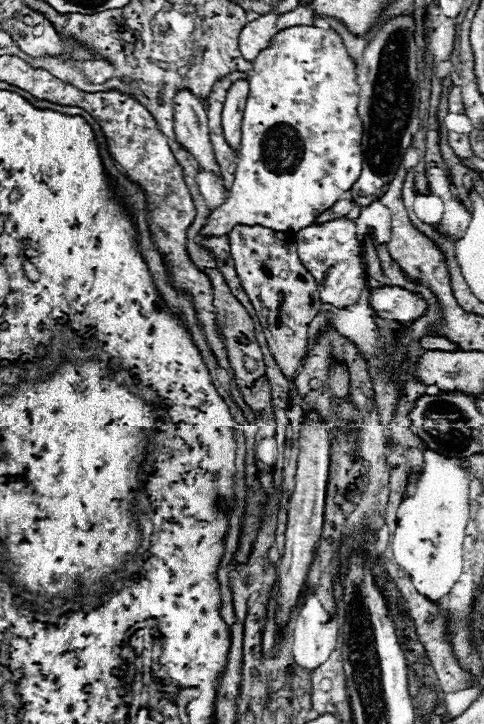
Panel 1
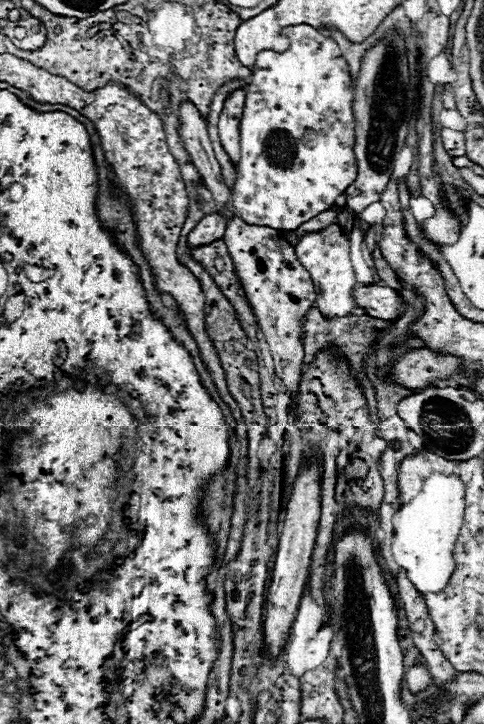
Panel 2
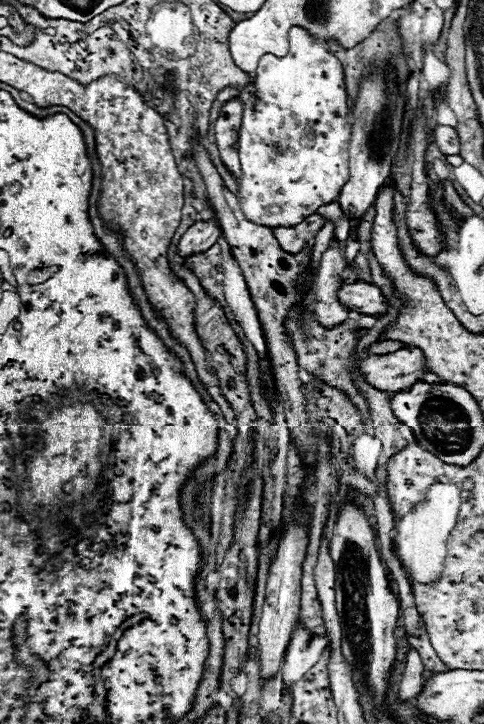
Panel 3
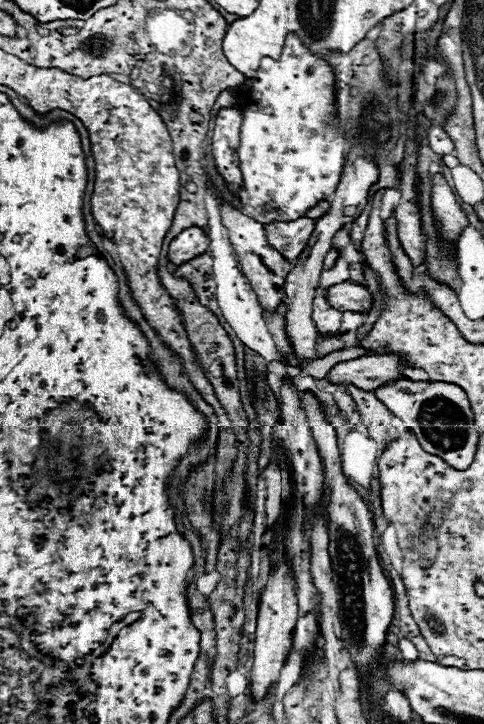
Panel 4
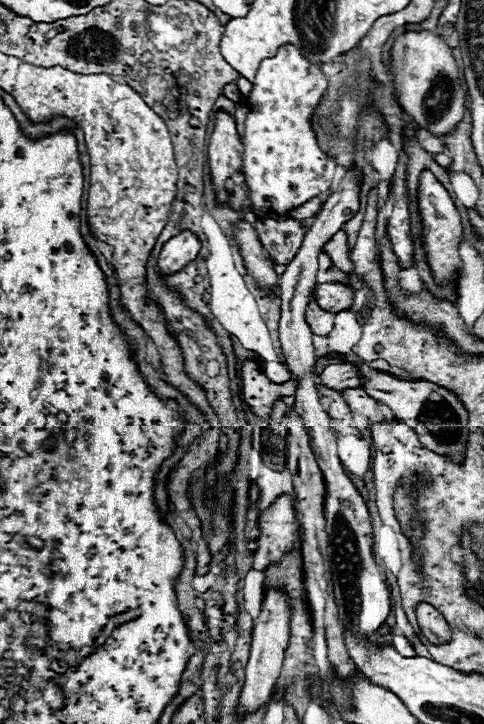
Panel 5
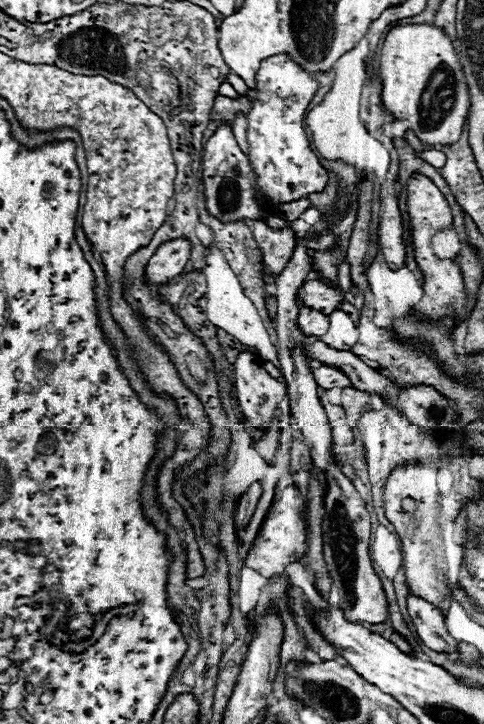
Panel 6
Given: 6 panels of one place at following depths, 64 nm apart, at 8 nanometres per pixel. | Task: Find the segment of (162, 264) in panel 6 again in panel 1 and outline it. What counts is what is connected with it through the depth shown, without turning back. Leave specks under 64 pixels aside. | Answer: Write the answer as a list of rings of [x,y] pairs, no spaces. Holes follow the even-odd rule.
[[[292,26],[278,32],[272,44],[258,54],[250,72],[250,94],[242,118],[242,142],[236,160],[234,184],[228,200],[218,206],[202,236],[228,234],[236,224],[266,226],[272,230],[302,230],[348,192],[362,172],[362,118],[358,116],[356,64],[344,40],[332,28]]]

